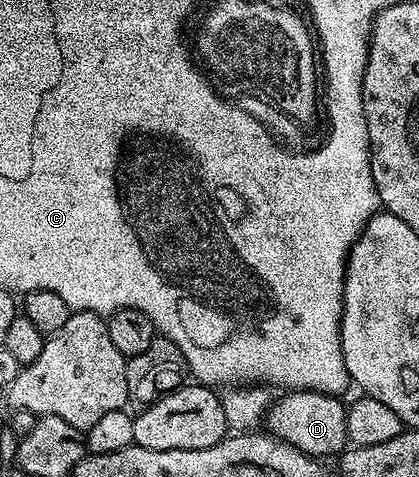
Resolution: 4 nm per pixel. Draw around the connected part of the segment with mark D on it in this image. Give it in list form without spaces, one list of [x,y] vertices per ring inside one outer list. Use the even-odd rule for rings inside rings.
[[[293,389],[291,392],[285,393],[288,394],[285,398],[277,397],[275,401],[273,401],[272,405],[269,406],[268,412],[266,415],[266,430],[267,433],[271,434],[274,438],[283,438],[286,444],[290,444],[294,448],[298,448],[302,452],[306,452],[307,454],[312,455],[313,458],[319,458],[321,460],[328,460],[328,457],[333,454],[333,456],[339,456],[344,453],[346,447],[349,445],[348,441],[348,429],[346,428],[346,416],[348,415],[348,411],[346,409],[345,403],[340,403],[341,399],[337,397],[335,394],[323,394],[322,392],[318,392],[317,390],[295,390]]]

